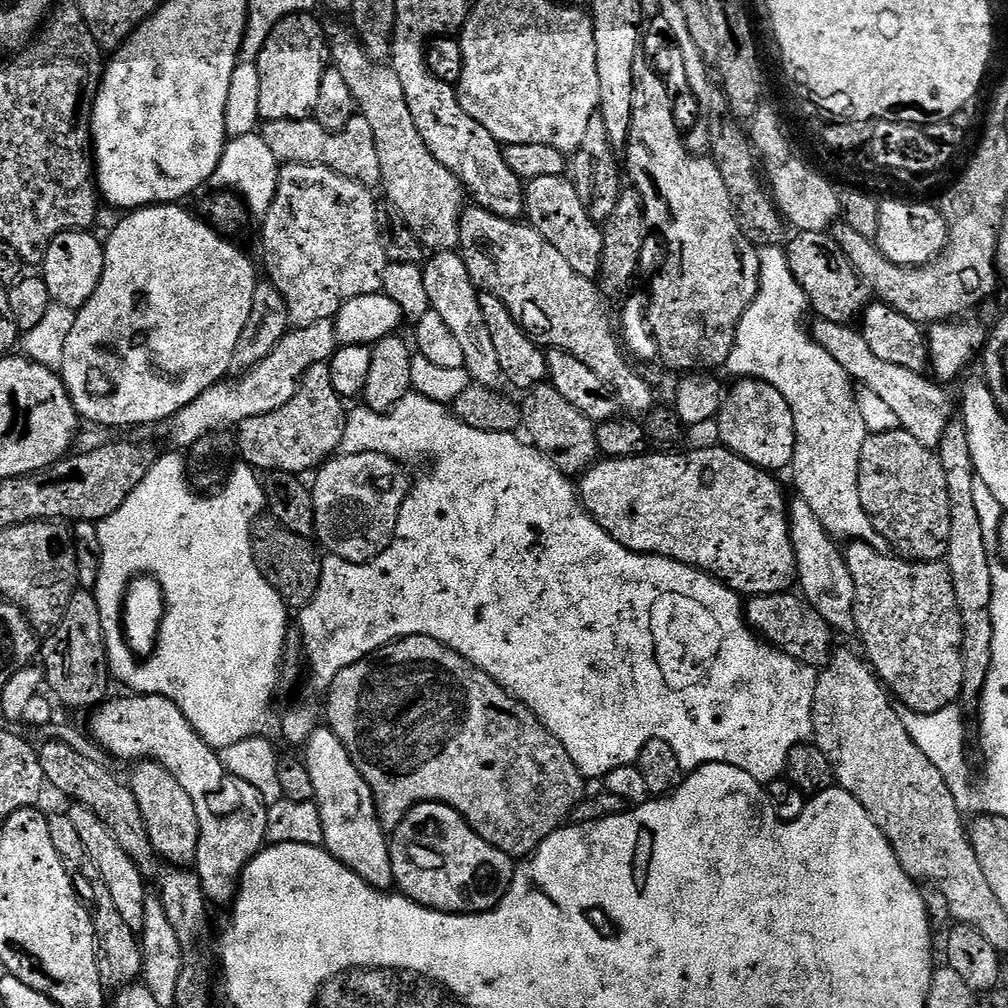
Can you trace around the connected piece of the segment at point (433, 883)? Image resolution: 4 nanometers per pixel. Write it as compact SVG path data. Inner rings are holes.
M420 804L410 809L395 832L391 833L390 858L394 866L395 887L403 895L423 908L449 914L492 911L502 902L514 871L513 857L490 846L490 842L483 840L455 810L445 804Z

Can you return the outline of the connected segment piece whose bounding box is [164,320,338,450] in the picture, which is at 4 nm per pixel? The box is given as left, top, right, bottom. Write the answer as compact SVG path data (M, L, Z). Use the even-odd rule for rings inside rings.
M319 320L305 328L292 328L280 339L278 346L274 346L274 350L270 350L270 354L258 362L258 366L243 373L239 379L228 378L216 384L165 421L167 438L173 447L186 450L203 436L235 429L246 418L258 418L258 414L270 414L286 406L286 402L290 402L290 398L294 398L300 389L310 366L328 362L337 349L336 325L332 320Z

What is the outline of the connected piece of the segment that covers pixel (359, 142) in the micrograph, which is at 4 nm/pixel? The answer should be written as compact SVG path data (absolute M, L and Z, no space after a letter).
M359 114L352 116L350 122L346 122L346 126L340 132L328 132L314 118L306 120L270 120L263 125L263 128L263 138L267 146L270 146L274 158L281 165L317 164L318 166L326 166L354 182L365 184L367 188L375 189L380 184L380 167L378 166L378 150L374 146L374 130L370 130L370 122L366 122L364 116Z

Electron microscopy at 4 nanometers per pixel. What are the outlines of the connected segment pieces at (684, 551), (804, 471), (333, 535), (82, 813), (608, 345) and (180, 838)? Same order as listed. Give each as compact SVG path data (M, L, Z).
M715 447L679 454L601 459L579 477L580 502L606 534L632 552L665 556L699 568L744 598L789 591L797 579L789 497L784 497L784 488L773 473L756 468L726 447Z
M764 246L759 249L759 253L760 289L754 302L750 302L738 322L734 346L728 355L726 368L736 378L758 379L769 383L786 398L790 410L793 411L794 430L797 434L790 475L792 474L792 480L800 491L797 492L799 499L807 502L810 510L818 514L818 522L822 522L824 531L829 536L852 536L848 538L856 542L867 541L872 532L872 524L853 482L860 473L862 446L870 434L866 430L866 422L862 422L862 414L858 414L854 381L846 374L846 370L842 370L842 366L838 366L838 362L834 362L834 358L830 358L830 354L826 354L826 350L822 350L822 346L818 346L806 324L804 328L804 312L809 311L808 299L788 268L785 249L780 246Z
M363 452L353 456L340 454L327 461L315 473L316 484L311 485L316 519L315 539L320 544L324 543L331 555L355 564L365 564L366 561L385 552L396 533L400 514L404 511L404 499L410 494L410 480L408 484L404 468L405 465L401 461L391 460L377 452Z
M73 803L71 807L72 809L67 809L66 815L74 825L74 830L82 841L82 846L86 846L86 854L92 867L96 869L99 883L104 883L103 891L110 894L110 899L114 902L118 914L122 914L122 918L126 918L126 926L140 930L143 926L144 911L150 891L144 886L144 876L140 873L139 866L136 865L139 863L126 850L122 850L118 838L114 838L114 834L110 834L106 822L102 822L102 818L98 818L98 814L94 814L94 810L77 803Z
M468 206L465 207L464 213L460 215L460 242L458 251L460 257L466 262L466 270L472 275L472 283L479 286L483 291L488 292L494 298L498 298L502 301L509 314L518 321L520 327L523 328L537 344L543 346L545 349L557 348L563 352L569 352L574 358L578 358L578 362L590 366L590 370L594 370L594 374L598 374L598 378L602 378L602 382L606 382L606 386L609 390L616 393L621 409L628 411L629 408L629 410L632 411L629 413L632 414L647 414L652 411L654 407L654 401L652 401L652 391L654 391L653 385L647 384L644 381L643 375L641 375L639 371L635 372L635 370L628 365L629 357L626 355L625 349L622 347L617 333L616 336L612 333L612 324L608 321L607 310L604 309L606 300L598 287L597 281L587 280L582 274L578 274L578 270L574 270L570 266L570 262L566 262L566 258L562 258L562 254L558 254L558 250L554 250L554 246L550 246L550 242L546 242L546 238L542 238L542 234L538 229L533 228L532 225L527 222L521 222L519 219L507 220L501 216L492 215L492 213L487 212L485 208Z
M144 758L135 765L130 779L130 787L134 798L138 798L138 810L142 810L142 818L146 822L146 834L151 844L151 851L169 860L172 866L192 866L196 863L196 851L198 850L198 813L194 811L194 802L190 802L190 794L182 790L178 778L170 774L161 764L151 758Z

